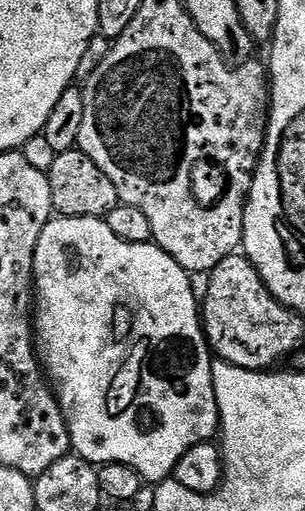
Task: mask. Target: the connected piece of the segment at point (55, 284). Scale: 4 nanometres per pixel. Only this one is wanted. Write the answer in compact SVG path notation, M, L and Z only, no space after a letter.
M53 217L42 229L38 245L34 249L32 266L34 284L34 346L46 372L49 384L58 392L60 412L68 426L71 450L81 459L93 465L121 463L130 465L148 485L159 485L173 478L178 461L186 449L194 449L199 443L211 443L220 430L218 401L214 393L212 364L214 352L208 345L202 326L202 311L192 288L192 277L184 271L162 248L155 243L131 243L114 237L110 225L104 219L65 219Z

